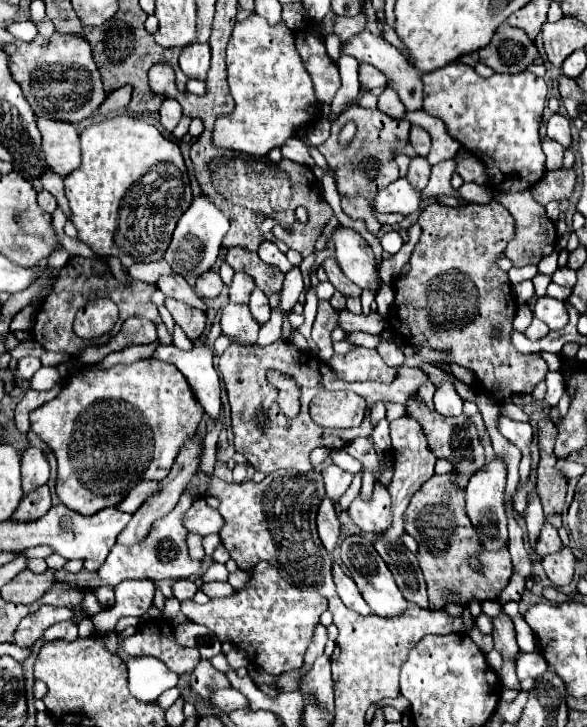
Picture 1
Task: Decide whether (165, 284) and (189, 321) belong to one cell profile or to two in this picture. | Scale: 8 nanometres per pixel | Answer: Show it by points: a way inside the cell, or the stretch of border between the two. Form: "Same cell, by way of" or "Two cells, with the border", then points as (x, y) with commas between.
Two cells, with the border (167, 298), (173, 298), (177, 301), (182, 301), (184, 304), (190, 305), (192, 308), (198, 309), (200, 312), (203, 312), (205, 314)

